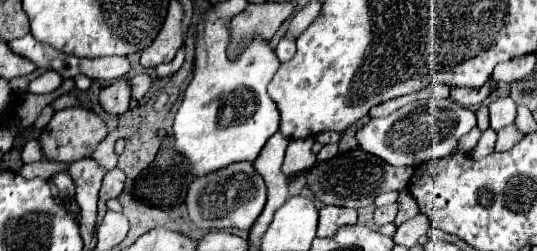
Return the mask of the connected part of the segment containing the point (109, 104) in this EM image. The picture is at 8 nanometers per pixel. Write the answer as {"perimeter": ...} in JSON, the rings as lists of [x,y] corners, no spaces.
{"perimeter":[[[118,78],[100,92],[100,104],[110,114],[128,112],[130,100],[132,100],[132,86],[128,78]]]}

